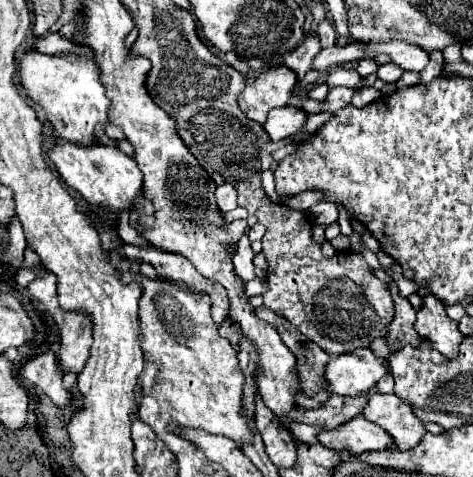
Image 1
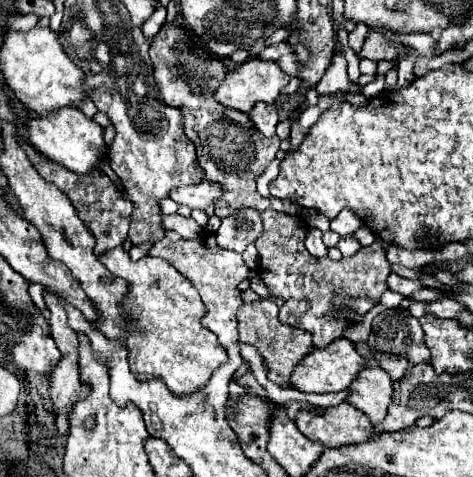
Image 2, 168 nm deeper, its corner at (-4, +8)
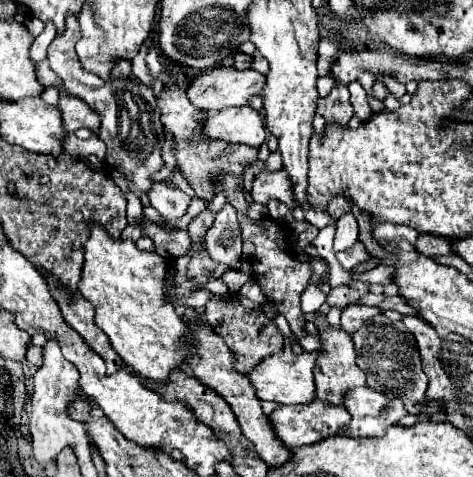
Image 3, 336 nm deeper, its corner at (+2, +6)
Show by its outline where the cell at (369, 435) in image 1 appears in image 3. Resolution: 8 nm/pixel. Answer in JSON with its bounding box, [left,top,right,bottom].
[269,398,349,448]

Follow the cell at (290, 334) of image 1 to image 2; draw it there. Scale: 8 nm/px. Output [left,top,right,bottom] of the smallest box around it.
[237,300,315,388]

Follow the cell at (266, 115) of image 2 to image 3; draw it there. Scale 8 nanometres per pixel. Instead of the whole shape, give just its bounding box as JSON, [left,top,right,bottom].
[201,106,265,146]

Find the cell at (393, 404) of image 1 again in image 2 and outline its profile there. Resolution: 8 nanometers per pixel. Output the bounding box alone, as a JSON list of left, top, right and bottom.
[347,362,393,424]

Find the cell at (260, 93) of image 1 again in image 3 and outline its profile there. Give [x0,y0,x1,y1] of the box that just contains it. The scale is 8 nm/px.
[187,66,265,112]

